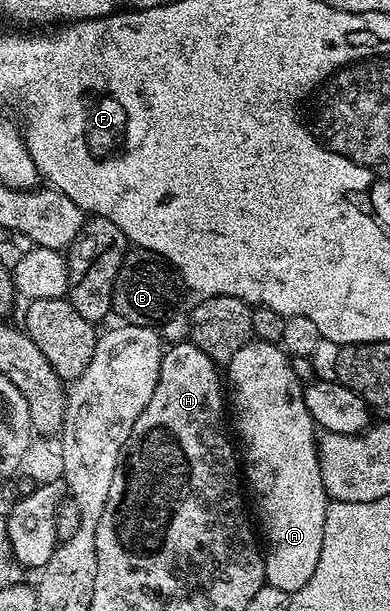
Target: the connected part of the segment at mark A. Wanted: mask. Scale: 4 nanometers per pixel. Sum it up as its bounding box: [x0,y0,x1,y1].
[228,339,328,594]

